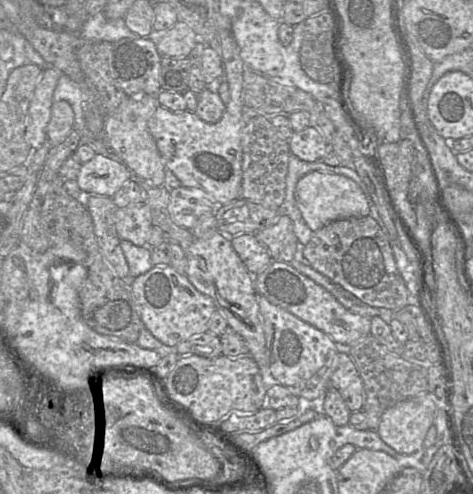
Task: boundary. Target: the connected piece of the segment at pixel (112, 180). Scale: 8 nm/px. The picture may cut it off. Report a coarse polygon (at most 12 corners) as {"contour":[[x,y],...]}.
{"contour":[[97,154],[81,165],[82,191],[110,198],[132,173]]}

